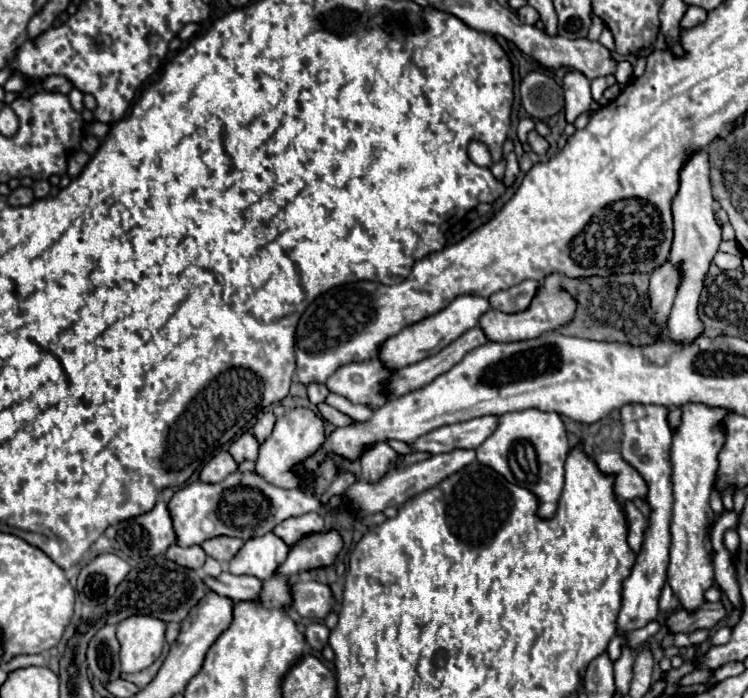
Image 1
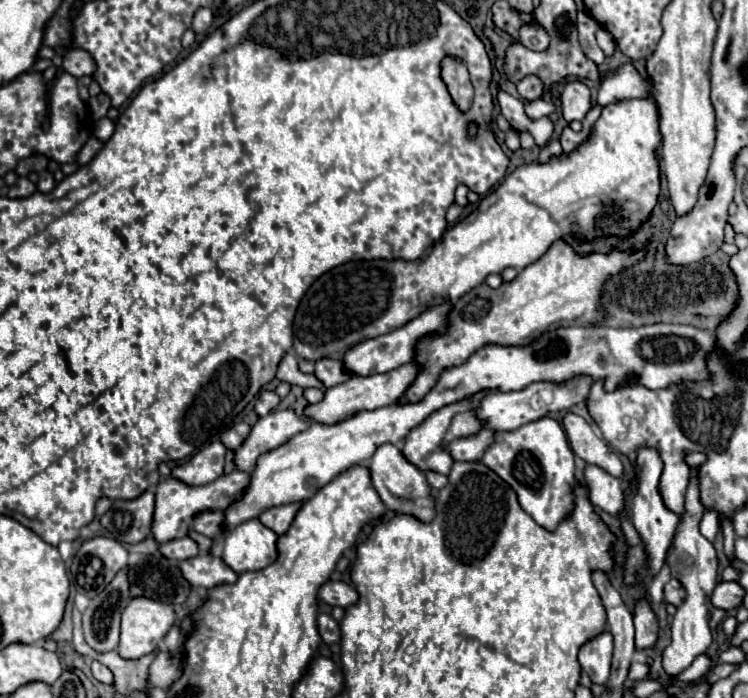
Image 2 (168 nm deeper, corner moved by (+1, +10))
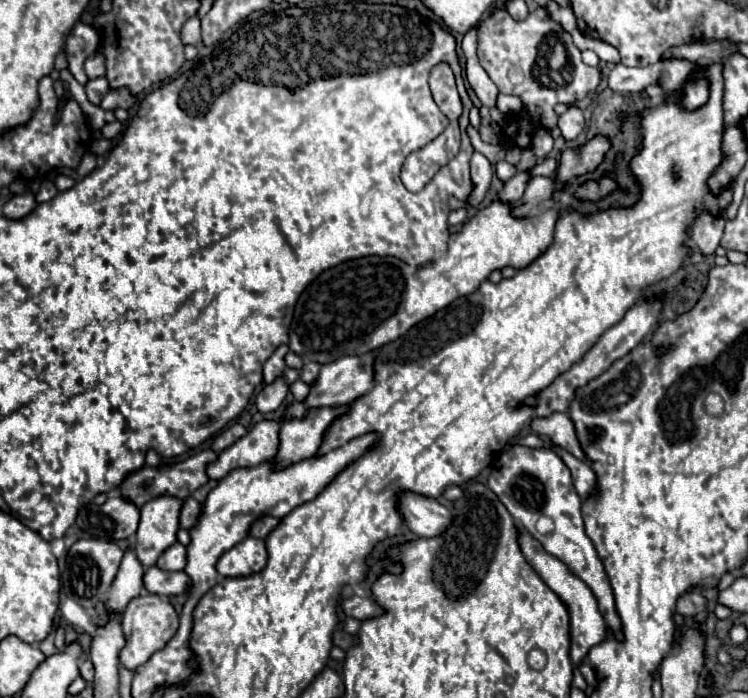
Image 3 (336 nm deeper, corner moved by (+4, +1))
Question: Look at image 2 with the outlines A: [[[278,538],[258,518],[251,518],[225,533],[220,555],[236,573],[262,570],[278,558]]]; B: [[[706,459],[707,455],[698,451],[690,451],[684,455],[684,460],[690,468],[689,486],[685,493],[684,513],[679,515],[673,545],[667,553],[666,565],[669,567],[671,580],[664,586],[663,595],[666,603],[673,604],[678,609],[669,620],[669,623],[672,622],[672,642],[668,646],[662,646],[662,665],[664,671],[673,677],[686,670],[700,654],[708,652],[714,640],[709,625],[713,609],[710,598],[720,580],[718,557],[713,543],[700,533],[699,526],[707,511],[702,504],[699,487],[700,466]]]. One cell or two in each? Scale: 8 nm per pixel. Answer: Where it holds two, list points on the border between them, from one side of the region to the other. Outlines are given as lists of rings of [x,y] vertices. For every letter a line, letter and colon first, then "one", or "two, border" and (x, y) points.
A: one
B: two, border (671, 577), (673, 576), (679, 582), (684, 591), (684, 597), (677, 607)

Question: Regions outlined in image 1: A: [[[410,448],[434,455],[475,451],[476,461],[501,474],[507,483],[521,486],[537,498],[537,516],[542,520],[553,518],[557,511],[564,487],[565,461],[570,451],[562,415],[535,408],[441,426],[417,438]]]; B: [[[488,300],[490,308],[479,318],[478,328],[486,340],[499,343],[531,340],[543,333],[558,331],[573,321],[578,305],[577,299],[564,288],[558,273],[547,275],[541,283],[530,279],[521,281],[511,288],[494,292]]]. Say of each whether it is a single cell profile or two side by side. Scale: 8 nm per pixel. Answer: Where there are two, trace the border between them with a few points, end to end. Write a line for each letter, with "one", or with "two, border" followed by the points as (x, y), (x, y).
A: two, border (500, 416), (492, 433), (474, 450)
B: two, border (540, 283), (530, 302), (520, 311), (508, 313), (492, 306), (490, 307)

